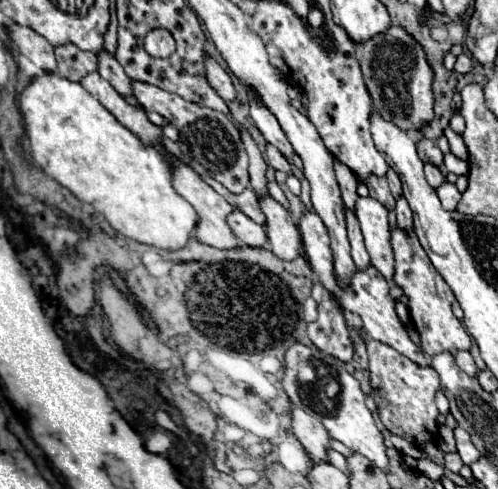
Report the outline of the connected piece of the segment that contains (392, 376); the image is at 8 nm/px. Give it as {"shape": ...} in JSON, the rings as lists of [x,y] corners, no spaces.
{"shape":[[[370,339],[366,343],[368,347],[368,357],[370,357],[370,385],[372,385],[372,395],[376,399],[380,417],[384,425],[408,439],[414,445],[422,445],[426,441],[432,441],[438,437],[438,427],[436,427],[436,417],[438,409],[434,405],[434,393],[440,389],[440,379],[434,367],[418,365],[406,355],[398,353],[386,343],[378,343]]]}

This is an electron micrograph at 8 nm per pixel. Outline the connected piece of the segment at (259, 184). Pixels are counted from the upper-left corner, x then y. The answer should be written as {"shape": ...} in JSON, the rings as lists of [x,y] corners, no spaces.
{"shape":[[[242,129],[242,143],[246,147],[246,153],[250,157],[250,183],[252,191],[258,195],[258,191],[266,191],[266,161],[262,159],[262,153],[248,131]]]}

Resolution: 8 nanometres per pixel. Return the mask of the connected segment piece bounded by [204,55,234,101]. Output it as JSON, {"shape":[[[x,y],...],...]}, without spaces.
{"shape":[[[206,55],[204,57],[204,69],[206,69],[206,79],[210,83],[210,87],[226,101],[232,101],[234,99],[234,85],[228,77],[226,71],[220,71],[220,65],[210,57]]]}

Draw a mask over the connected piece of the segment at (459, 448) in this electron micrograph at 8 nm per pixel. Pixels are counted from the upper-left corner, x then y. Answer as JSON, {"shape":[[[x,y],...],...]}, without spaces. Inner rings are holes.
{"shape":[[[456,427],[454,429],[454,439],[456,439],[456,453],[462,457],[462,461],[466,465],[474,463],[474,459],[478,459],[478,451],[474,451],[474,445],[470,443],[470,435],[466,435],[466,431]]]}

